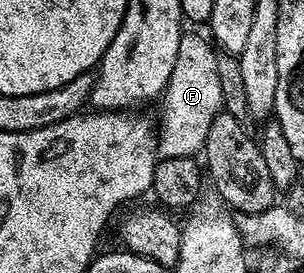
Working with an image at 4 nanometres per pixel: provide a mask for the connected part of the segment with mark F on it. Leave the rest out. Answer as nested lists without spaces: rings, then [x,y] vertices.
[[[191,31],[184,32],[178,47],[173,75],[170,76],[170,82],[161,99],[163,121],[159,123],[155,143],[155,153],[160,160],[200,154],[206,146],[206,137],[213,125],[213,119],[223,111],[221,83],[217,73],[218,54],[210,40],[204,37]]]

